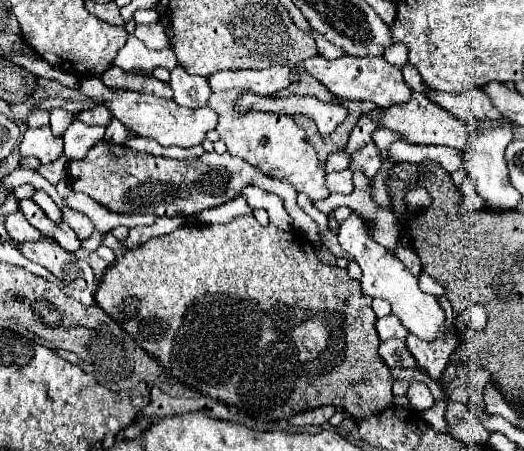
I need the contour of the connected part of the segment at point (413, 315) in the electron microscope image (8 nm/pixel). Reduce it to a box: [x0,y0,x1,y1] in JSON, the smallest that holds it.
[339,211,445,339]

